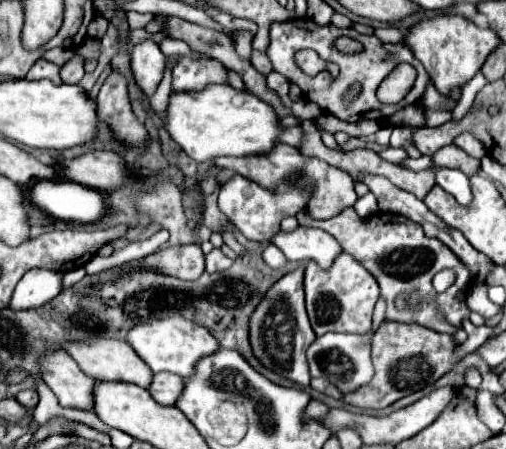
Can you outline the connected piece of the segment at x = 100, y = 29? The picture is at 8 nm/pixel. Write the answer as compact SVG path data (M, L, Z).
M103 16L95 17L87 28L87 35L93 38L102 38L106 33L109 21Z

